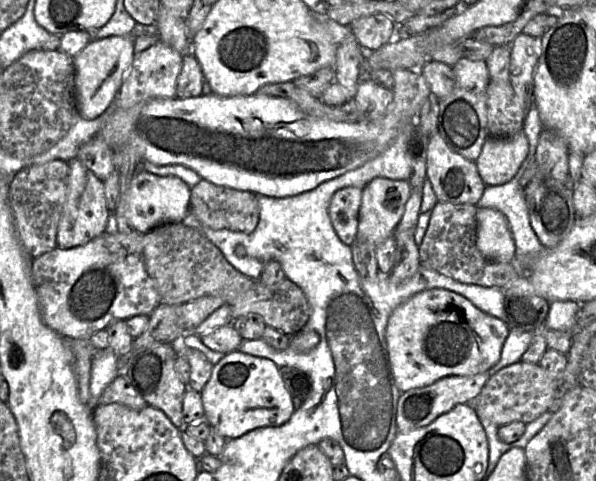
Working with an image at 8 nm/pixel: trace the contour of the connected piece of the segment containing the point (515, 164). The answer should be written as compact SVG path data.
M523 130L508 137L488 136L475 164L485 185L502 185L515 177L528 152Z

